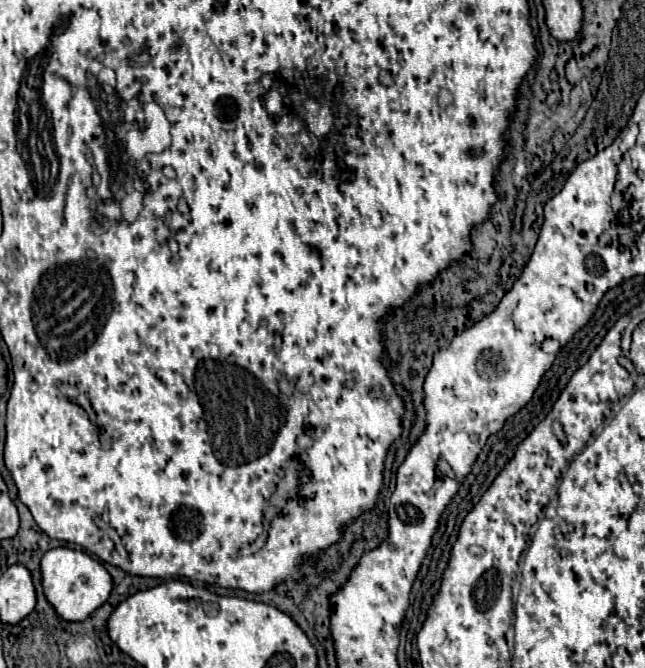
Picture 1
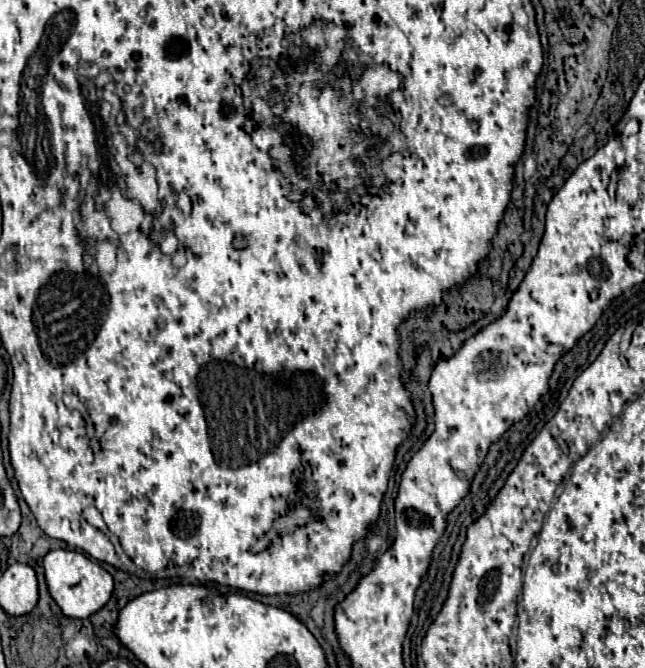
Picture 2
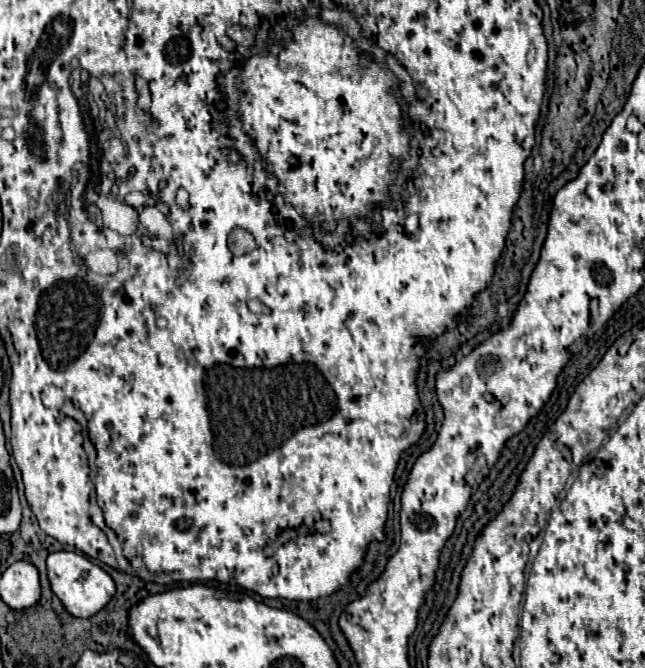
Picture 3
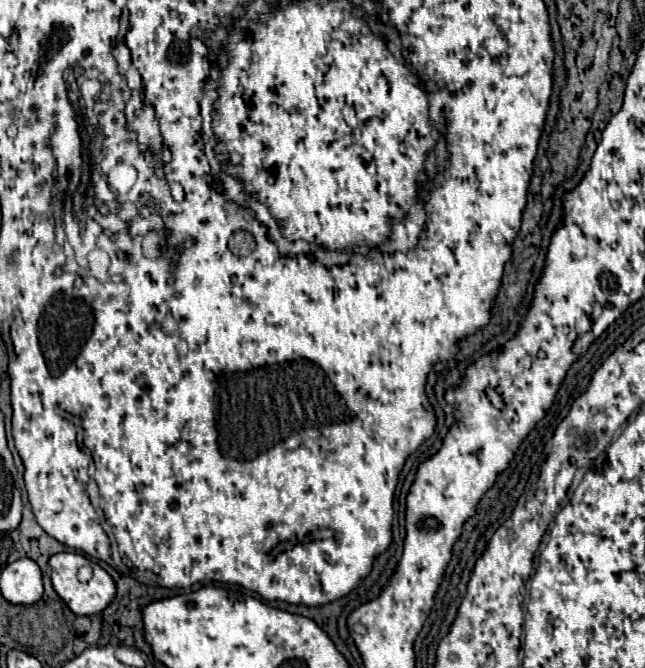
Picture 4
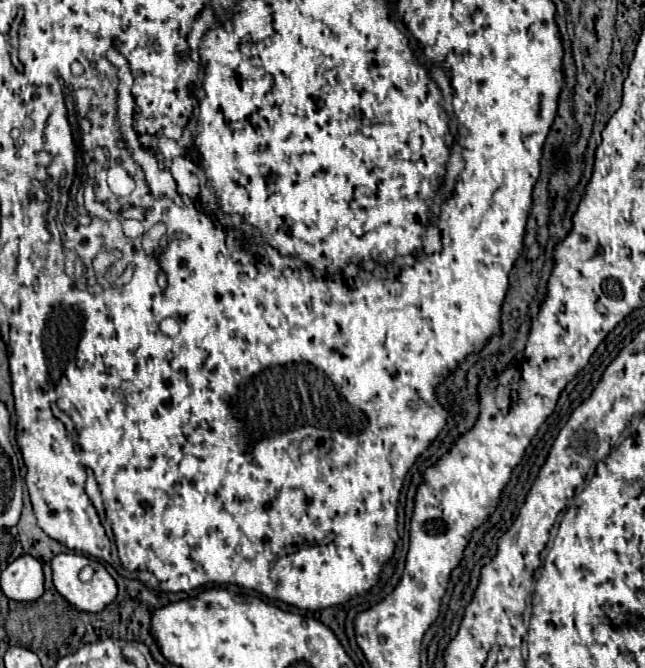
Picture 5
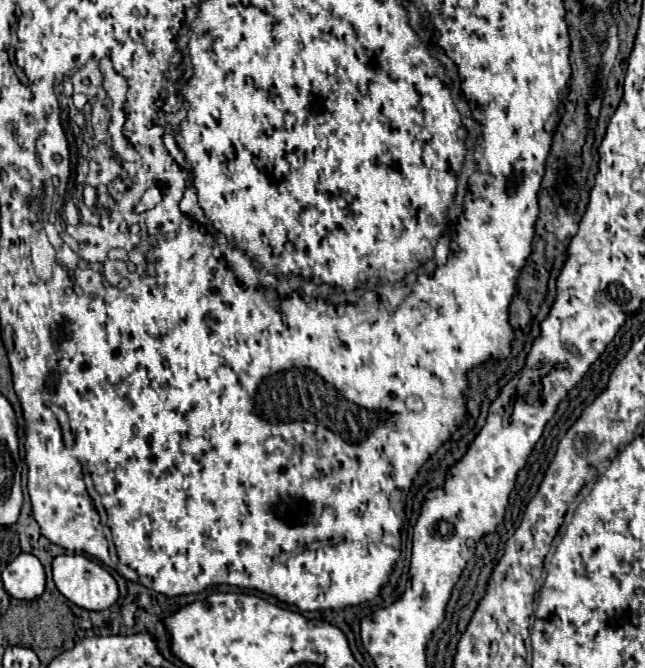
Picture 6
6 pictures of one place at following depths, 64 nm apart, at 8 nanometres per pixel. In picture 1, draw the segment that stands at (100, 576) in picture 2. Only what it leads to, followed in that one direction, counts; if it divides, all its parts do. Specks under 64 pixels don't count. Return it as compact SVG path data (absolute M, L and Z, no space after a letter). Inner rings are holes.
M52 548L42 556L42 586L48 602L56 608L58 616L70 622L86 620L100 608L112 590L112 576L96 558L72 548Z

